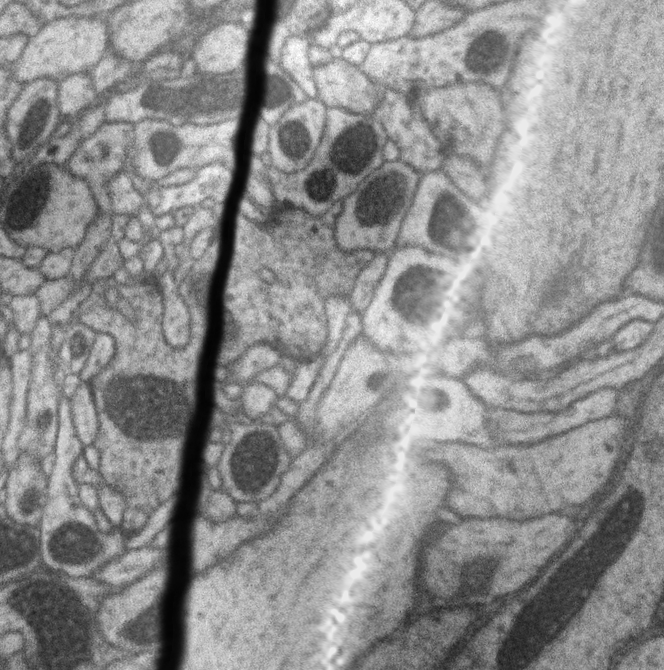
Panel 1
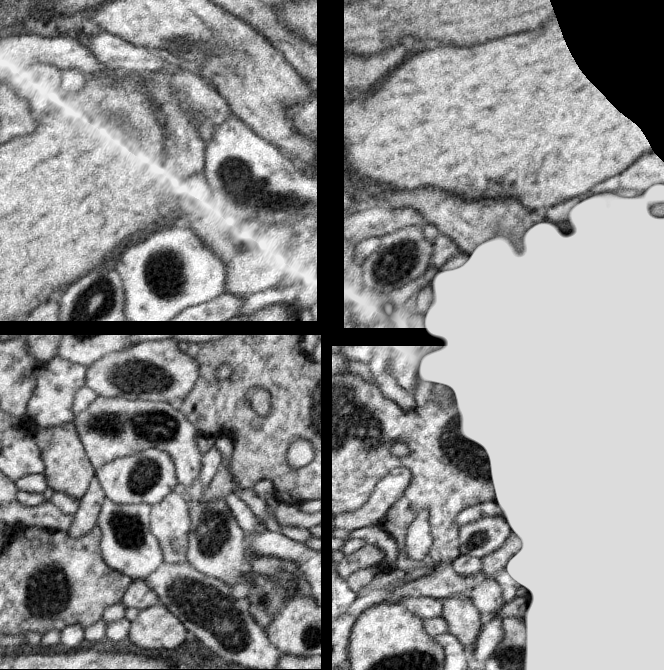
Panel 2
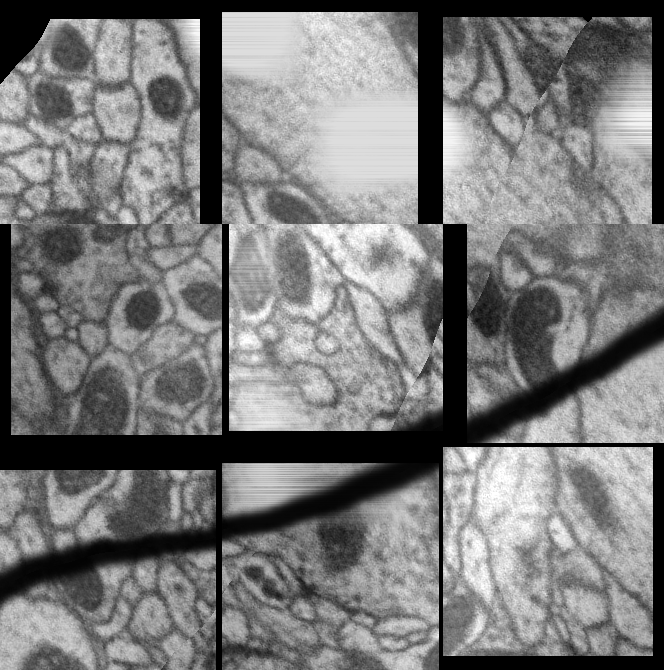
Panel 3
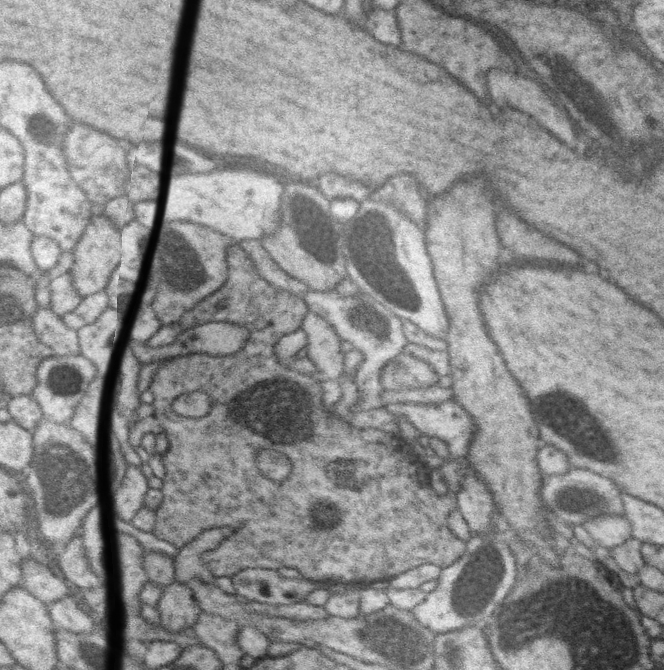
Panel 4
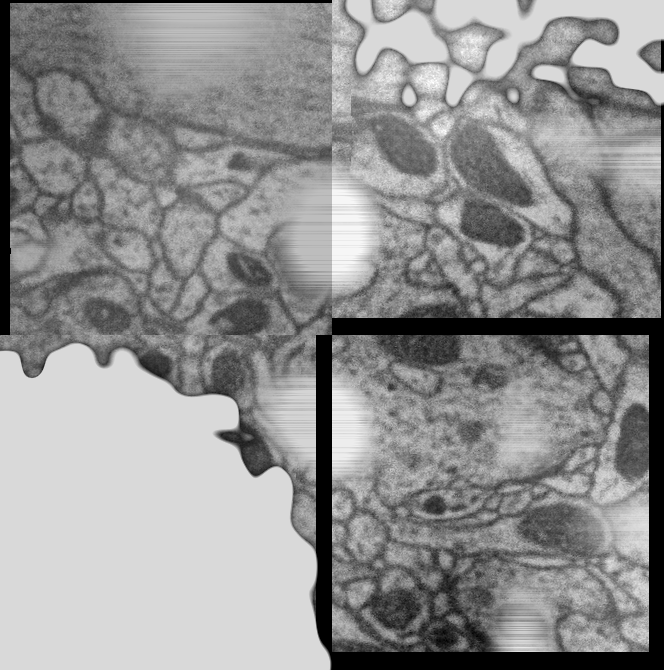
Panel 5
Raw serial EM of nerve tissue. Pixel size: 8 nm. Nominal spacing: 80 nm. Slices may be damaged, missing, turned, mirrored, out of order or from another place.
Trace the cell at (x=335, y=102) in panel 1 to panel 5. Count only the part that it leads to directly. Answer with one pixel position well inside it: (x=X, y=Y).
(x=186, y=228)

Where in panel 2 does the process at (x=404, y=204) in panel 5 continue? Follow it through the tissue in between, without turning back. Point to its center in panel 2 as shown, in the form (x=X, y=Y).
(x=226, y=306)

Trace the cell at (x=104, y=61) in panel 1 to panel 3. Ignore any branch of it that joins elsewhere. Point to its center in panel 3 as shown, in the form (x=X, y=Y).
(x=33, y=547)

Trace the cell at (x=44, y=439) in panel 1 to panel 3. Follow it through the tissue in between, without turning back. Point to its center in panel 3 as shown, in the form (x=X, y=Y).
(x=289, y=630)

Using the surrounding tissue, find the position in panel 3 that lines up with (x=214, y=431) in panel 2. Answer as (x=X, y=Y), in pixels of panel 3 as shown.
(x=266, y=350)

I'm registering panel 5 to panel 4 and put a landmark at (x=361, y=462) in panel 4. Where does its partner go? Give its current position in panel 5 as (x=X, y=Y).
(x=499, y=364)

